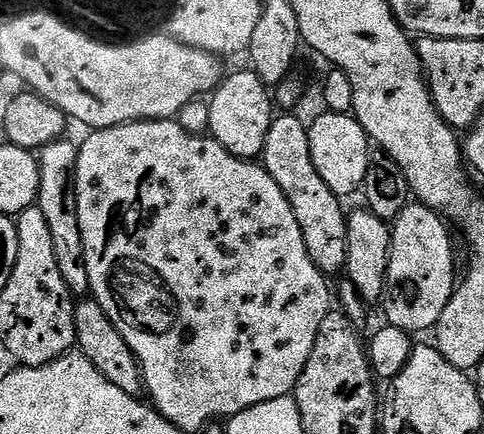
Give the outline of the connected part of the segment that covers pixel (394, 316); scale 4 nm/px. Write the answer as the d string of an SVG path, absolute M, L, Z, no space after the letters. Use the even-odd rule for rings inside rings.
M410 203L392 222L383 298L384 320L404 333L418 335L424 329L432 330L451 299L455 277L453 281L453 241L448 227L442 214L420 203Z

